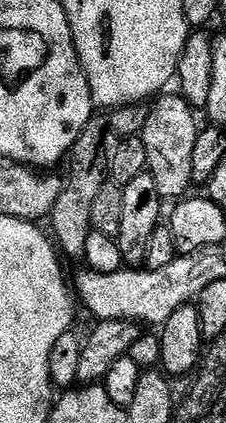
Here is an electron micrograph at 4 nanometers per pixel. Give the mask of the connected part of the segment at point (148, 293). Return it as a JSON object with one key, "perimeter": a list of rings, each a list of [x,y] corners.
{"perimeter":[[[175,258],[162,268],[143,269],[126,269],[130,271],[110,271],[112,269],[93,270],[85,269],[78,275],[78,291],[82,294],[82,299],[86,302],[86,307],[95,315],[95,320],[103,319],[120,319],[133,321],[139,319],[142,323],[155,323],[155,325],[164,324],[173,311],[181,306],[186,300],[189,300],[190,294],[193,293],[194,287],[190,284],[190,263],[186,259]]]}

